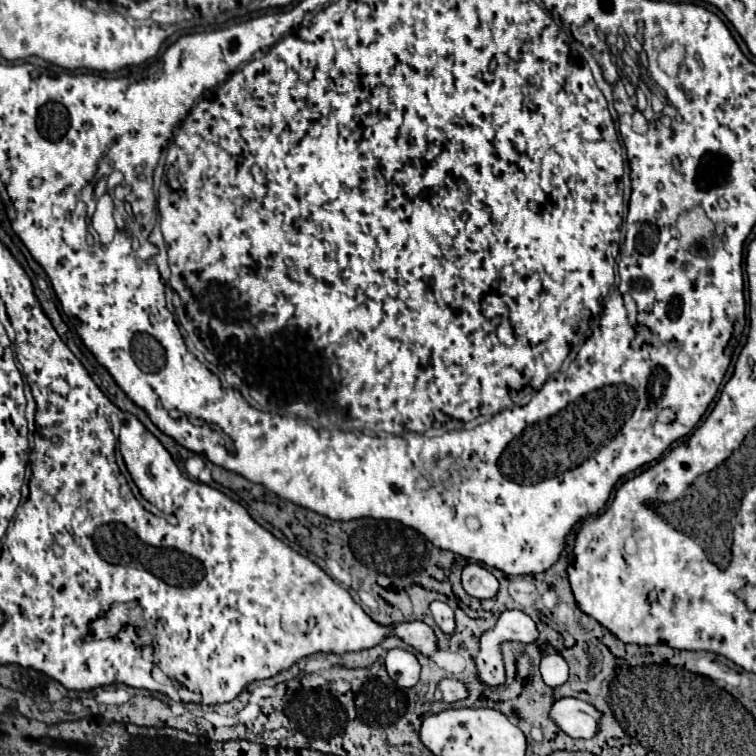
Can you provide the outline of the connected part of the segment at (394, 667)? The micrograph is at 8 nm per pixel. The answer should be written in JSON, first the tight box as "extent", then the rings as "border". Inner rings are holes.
{"extent":[386,649,421,689],"border":[[[404,649],[388,651],[386,669],[392,681],[396,681],[396,685],[406,687],[406,689],[414,687],[420,679],[421,665],[418,659]]]}

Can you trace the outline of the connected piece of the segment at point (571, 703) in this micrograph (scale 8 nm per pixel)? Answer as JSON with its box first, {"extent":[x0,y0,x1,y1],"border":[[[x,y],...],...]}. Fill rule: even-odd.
{"extent":[550,697,602,739],"border":[[[564,697],[552,705],[550,717],[570,737],[592,739],[600,731],[602,713],[586,701],[580,701],[574,697]]]}

